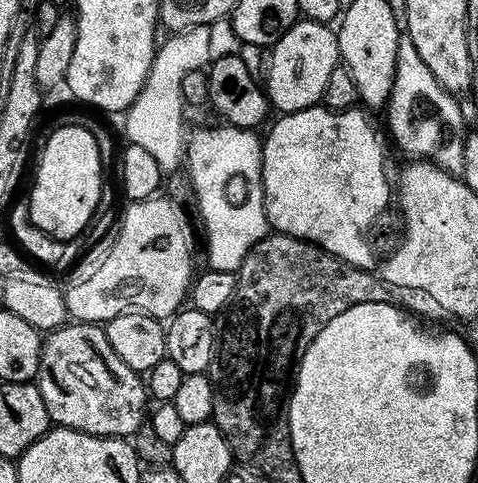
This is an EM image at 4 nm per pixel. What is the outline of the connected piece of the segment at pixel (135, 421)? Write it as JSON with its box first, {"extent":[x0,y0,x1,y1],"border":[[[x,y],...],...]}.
{"extent":[36,321,148,439],"border":[[[71,321],[45,335],[36,385],[40,396],[44,396],[44,408],[48,408],[51,423],[64,430],[75,430],[101,438],[129,439],[148,418],[148,391],[143,375],[128,368],[128,364],[116,356],[112,344],[108,344],[105,329],[93,322]]]}

